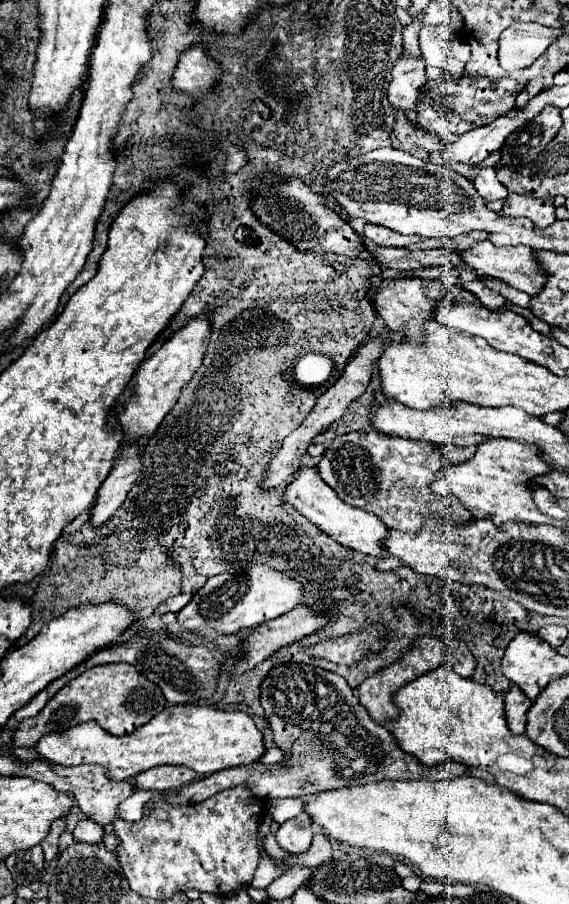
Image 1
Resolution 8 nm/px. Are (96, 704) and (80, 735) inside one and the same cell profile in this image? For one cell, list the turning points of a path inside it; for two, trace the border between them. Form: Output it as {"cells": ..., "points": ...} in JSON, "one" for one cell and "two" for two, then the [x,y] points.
{"cells":"two","points":[[41,739],[45,734],[64,732],[91,720],[97,721],[101,728],[109,732],[109,734],[115,736],[124,736],[126,734]]}

